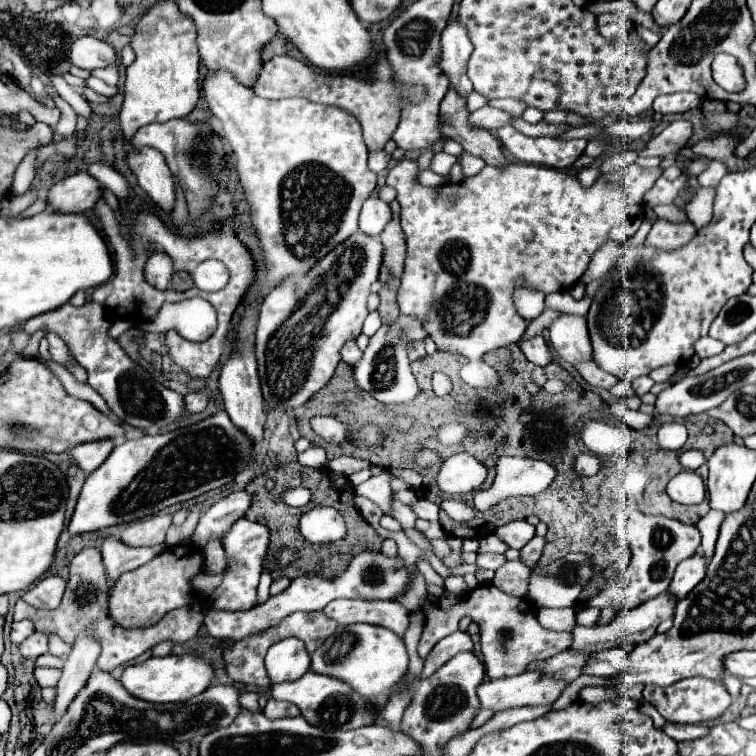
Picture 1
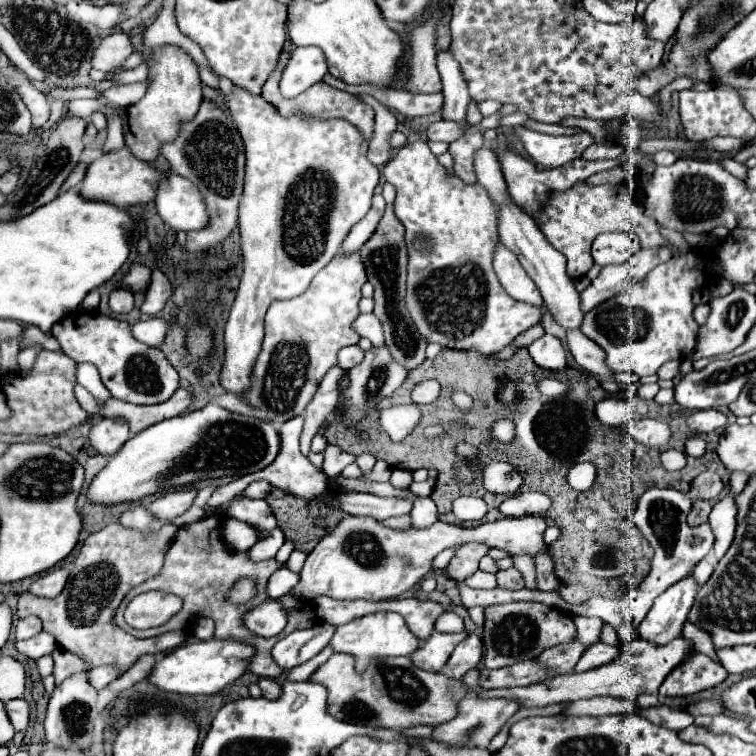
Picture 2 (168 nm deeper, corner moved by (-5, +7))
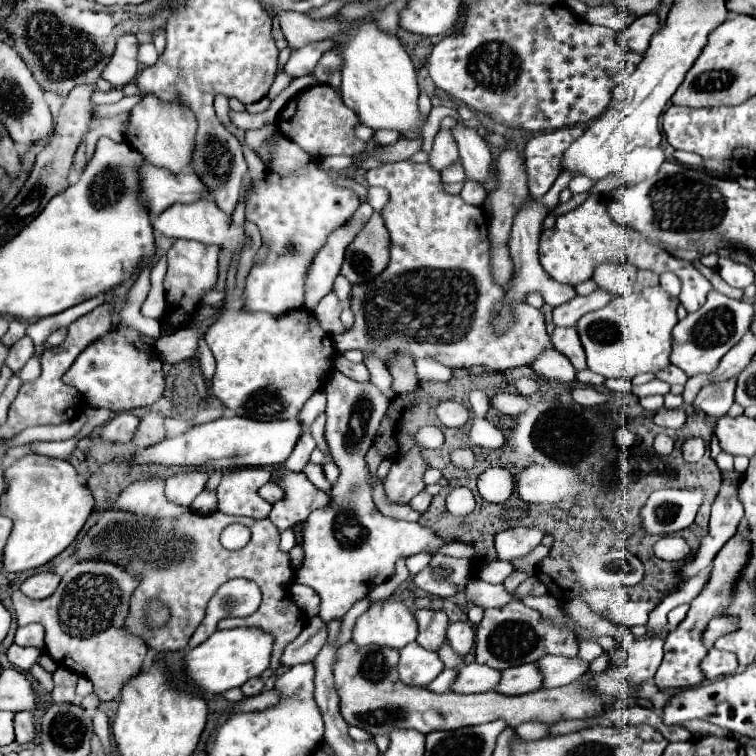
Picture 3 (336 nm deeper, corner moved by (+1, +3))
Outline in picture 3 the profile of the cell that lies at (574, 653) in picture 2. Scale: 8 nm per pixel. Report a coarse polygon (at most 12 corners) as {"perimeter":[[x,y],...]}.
{"perimeter":[[534,663],[502,671],[496,693],[524,695],[538,691],[542,679]]}

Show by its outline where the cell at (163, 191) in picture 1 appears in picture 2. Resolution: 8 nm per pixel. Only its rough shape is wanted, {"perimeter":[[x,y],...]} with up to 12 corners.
{"perimeter":[[176,173],[160,179],[156,209],[176,231],[208,223],[198,187]]}

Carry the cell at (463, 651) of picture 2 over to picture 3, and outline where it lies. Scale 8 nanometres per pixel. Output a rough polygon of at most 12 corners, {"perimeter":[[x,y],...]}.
{"perimeter":[[464,621],[448,625],[450,647],[466,655],[474,645],[472,625]]}

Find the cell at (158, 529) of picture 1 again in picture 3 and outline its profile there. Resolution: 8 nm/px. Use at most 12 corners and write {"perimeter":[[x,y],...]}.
{"perimeter":[[182,471],[166,479],[166,497],[190,507],[206,487],[206,471]]}

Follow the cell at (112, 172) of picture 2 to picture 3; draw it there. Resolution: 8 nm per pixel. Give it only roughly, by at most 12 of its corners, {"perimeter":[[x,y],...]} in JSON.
{"perimeter":[[148,163],[140,195],[154,217],[208,191],[192,171],[170,175]]}

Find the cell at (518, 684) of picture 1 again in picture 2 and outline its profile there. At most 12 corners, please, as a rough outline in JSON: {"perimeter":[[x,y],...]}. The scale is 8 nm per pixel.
{"perimeter":[[480,669],[464,679],[458,715],[436,739],[488,747],[520,709],[514,699],[484,697]]}

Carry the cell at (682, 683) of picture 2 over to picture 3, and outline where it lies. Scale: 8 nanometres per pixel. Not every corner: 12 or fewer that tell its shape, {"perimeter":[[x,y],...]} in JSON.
{"perimeter":[[738,531],[714,557],[702,593],[670,631],[658,689],[694,687],[702,635],[724,615],[750,561]]}

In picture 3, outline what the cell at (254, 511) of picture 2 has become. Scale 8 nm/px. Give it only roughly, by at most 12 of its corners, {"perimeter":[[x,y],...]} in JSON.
{"perimeter":[[280,467],[224,471],[218,511],[254,519],[272,505],[258,489]]}

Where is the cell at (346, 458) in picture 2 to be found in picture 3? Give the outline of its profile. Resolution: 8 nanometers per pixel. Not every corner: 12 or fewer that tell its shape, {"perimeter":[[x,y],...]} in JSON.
{"perimeter":[[320,413],[310,425],[310,433],[316,439],[318,449],[326,453],[324,423],[326,415]]}

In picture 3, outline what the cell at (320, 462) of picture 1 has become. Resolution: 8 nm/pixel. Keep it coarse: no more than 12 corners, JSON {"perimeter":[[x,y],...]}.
{"perimeter":[[308,463],[302,473],[322,491],[332,483],[324,477],[322,465]]}

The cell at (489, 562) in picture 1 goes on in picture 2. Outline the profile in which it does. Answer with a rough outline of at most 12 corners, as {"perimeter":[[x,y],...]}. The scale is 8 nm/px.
{"perimeter":[[528,555],[512,557],[526,587],[536,589],[534,561]]}

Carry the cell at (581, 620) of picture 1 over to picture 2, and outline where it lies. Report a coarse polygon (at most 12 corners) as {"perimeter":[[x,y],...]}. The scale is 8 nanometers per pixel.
{"perimeter":[[574,617],[578,637],[586,645],[598,641],[604,621]]}

